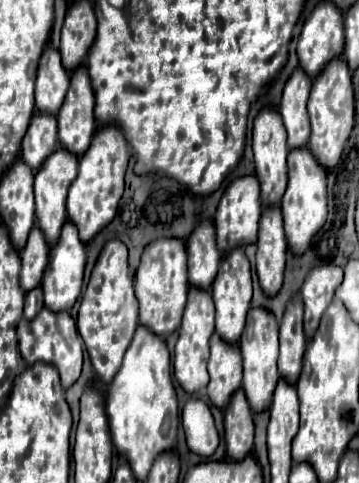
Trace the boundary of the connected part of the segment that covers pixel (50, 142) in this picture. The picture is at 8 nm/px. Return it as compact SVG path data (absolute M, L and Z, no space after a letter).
M35 111L21 143L21 159L37 171L57 147L57 119L51 113Z

